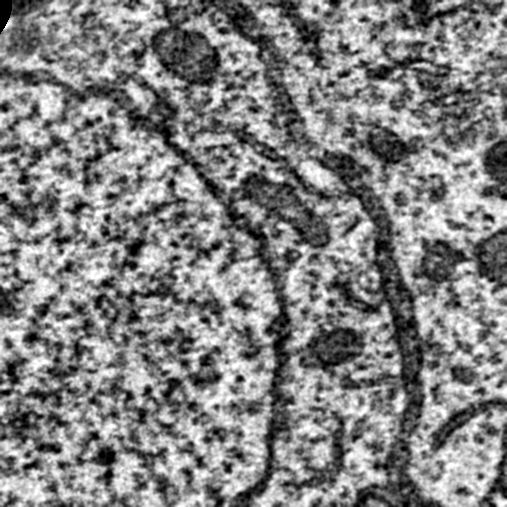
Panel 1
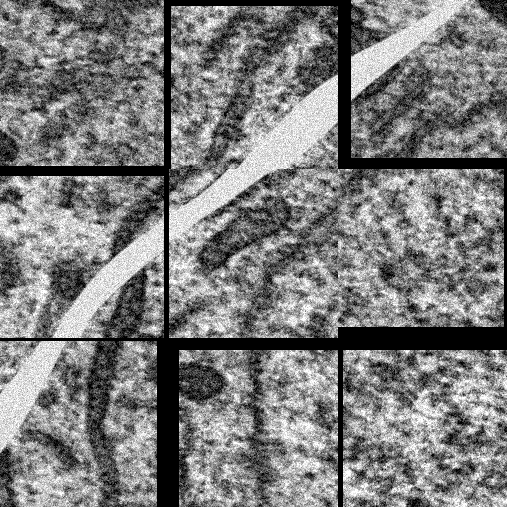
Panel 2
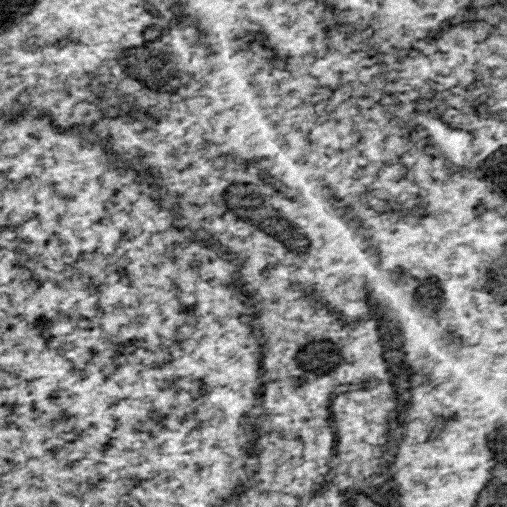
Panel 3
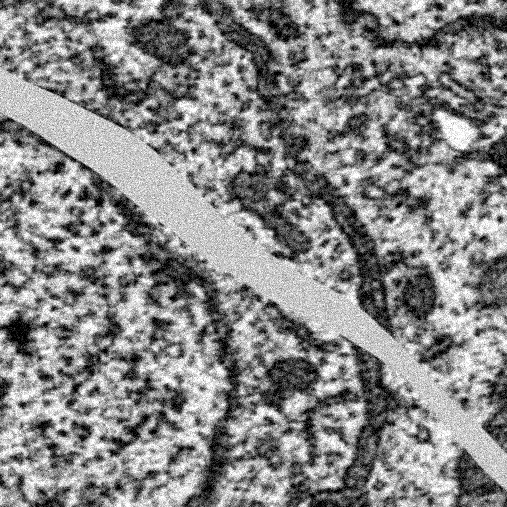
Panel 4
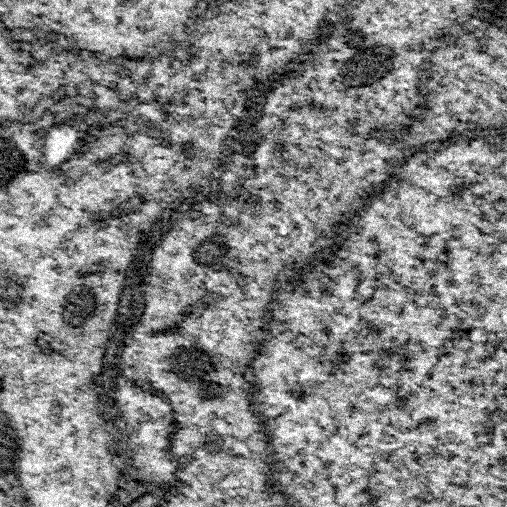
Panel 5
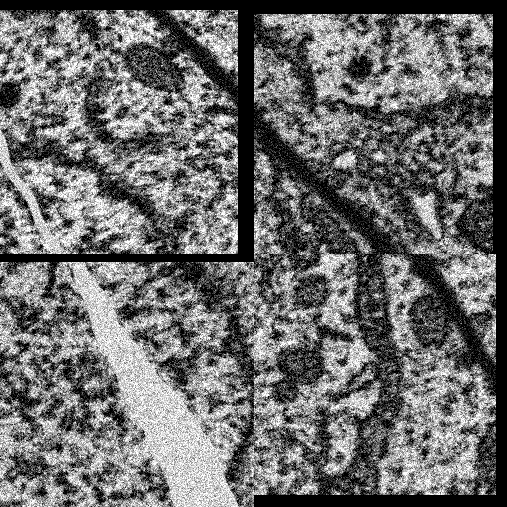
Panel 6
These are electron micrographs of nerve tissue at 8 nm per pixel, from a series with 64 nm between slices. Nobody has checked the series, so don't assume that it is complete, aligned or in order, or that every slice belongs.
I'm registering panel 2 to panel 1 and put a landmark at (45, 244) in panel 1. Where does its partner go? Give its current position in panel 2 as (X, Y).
(476, 269)

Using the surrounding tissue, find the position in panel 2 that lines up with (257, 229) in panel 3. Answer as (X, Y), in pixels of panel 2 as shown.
(253, 242)

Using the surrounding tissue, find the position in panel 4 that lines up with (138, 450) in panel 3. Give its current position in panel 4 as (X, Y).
(107, 459)

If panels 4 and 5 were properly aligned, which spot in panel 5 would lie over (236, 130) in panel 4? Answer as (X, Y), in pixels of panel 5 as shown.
(279, 152)

